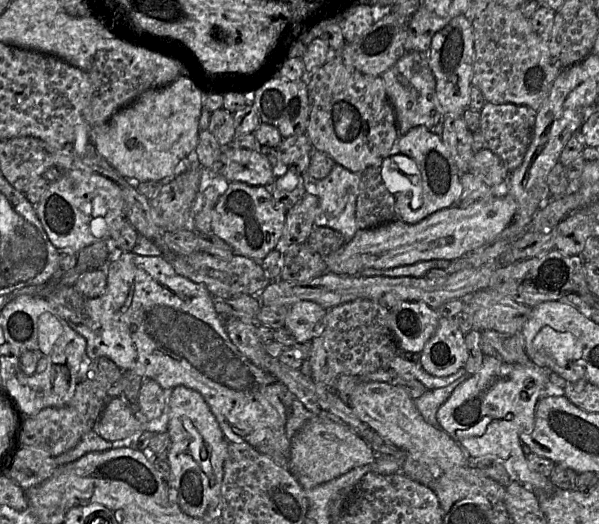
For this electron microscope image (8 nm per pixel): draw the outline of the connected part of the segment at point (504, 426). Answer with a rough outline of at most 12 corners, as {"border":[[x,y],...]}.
{"border":[[484,355],[437,411],[470,458],[495,455],[536,493],[521,434],[549,371]]}

